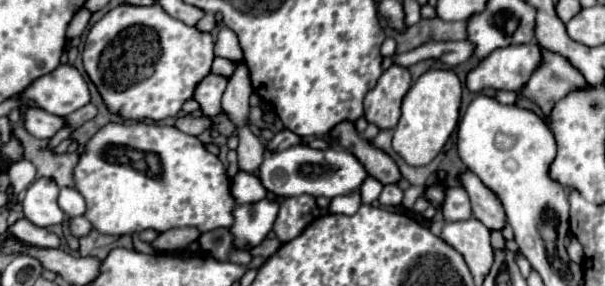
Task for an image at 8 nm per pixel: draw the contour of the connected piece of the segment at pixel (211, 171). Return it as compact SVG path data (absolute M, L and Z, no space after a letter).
M108 123L88 141L86 151L80 155L74 169L74 181L76 189L86 199L86 219L100 233L114 237L124 233L140 233L144 229L168 231L172 227L196 227L200 233L204 233L230 227L230 223L234 223L234 207L238 207L222 161L208 153L202 141L196 137L164 125Z

